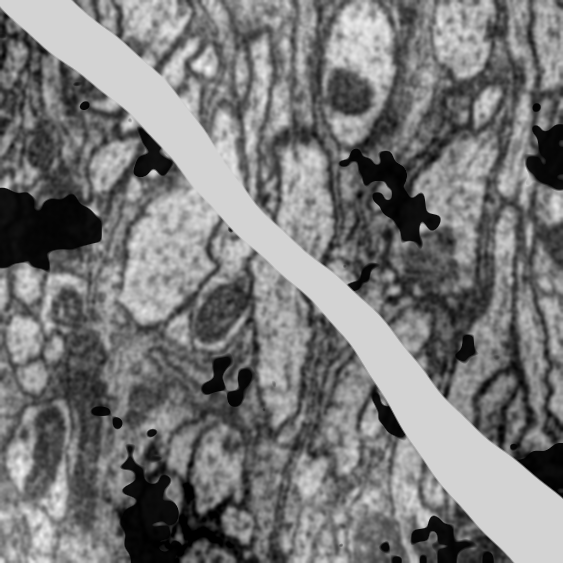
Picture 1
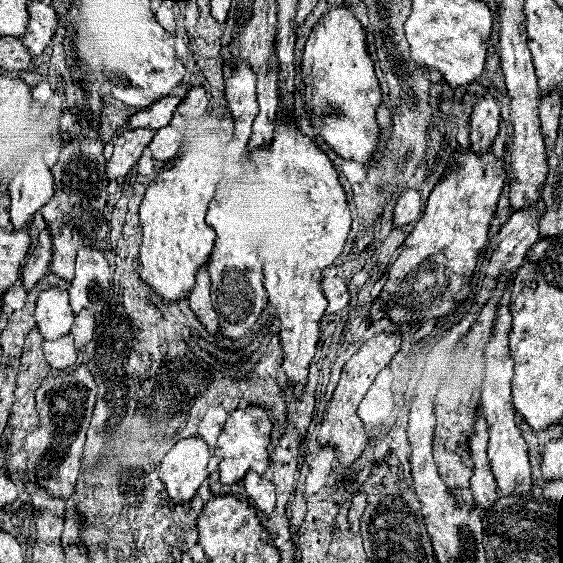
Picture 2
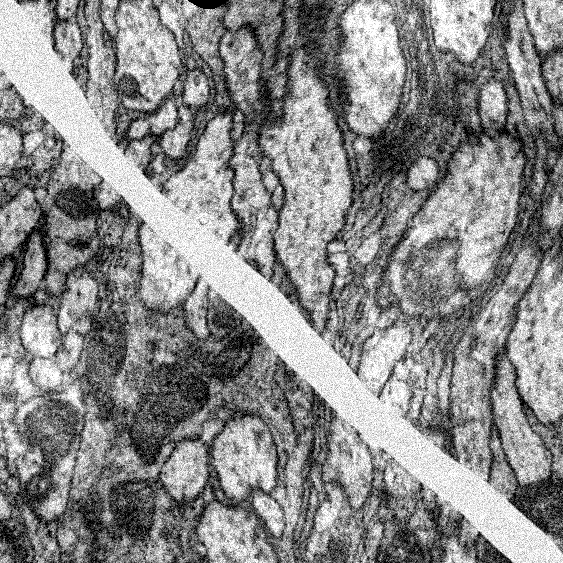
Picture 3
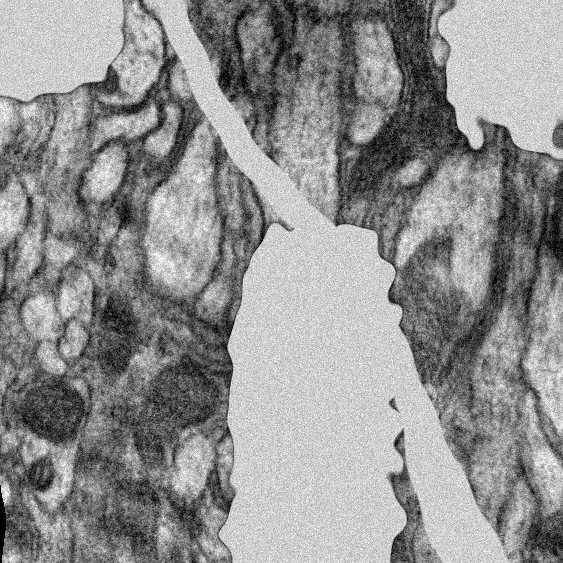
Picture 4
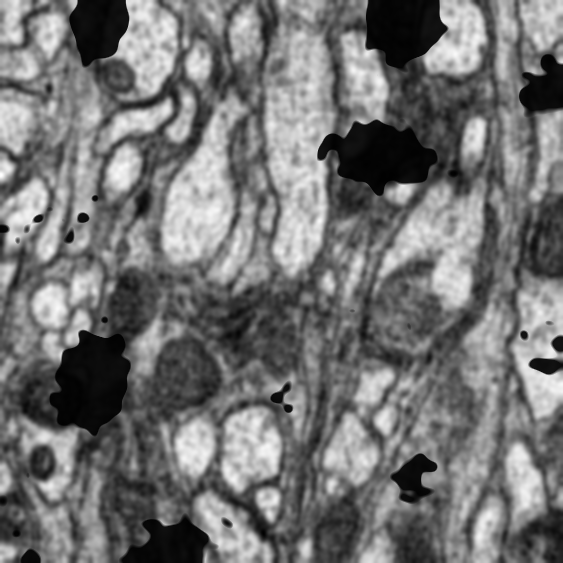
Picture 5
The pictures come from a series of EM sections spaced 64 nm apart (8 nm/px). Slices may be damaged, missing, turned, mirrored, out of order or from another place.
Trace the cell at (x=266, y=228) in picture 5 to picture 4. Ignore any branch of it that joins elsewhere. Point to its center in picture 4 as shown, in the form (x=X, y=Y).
(x=254, y=221)

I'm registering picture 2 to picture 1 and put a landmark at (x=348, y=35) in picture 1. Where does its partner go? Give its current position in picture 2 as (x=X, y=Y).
(x=318, y=48)

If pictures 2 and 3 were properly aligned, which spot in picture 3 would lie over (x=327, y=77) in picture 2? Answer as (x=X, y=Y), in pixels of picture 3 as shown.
(x=356, y=55)

